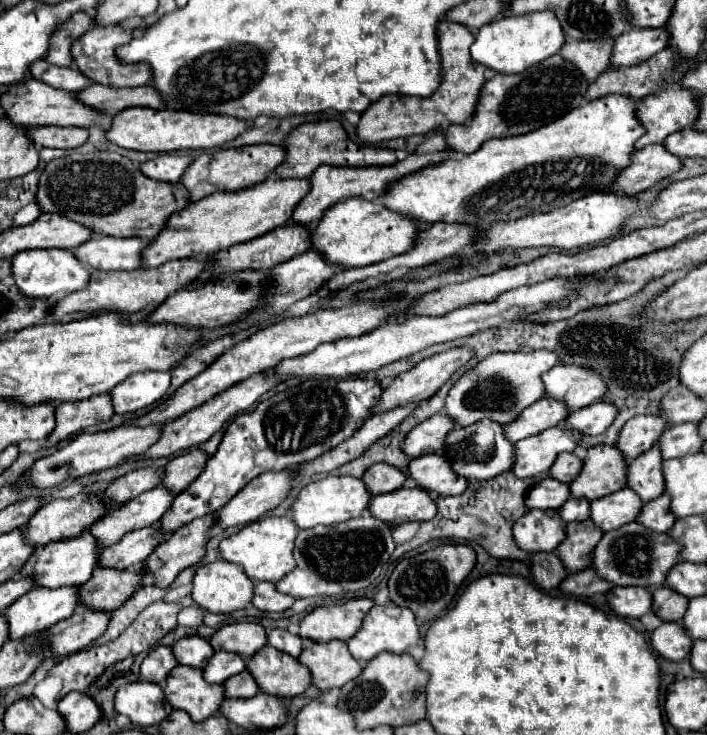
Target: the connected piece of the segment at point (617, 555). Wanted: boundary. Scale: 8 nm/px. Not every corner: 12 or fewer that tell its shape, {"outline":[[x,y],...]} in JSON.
{"outline":[[627,523],[591,567],[613,585],[661,585],[679,543]]}

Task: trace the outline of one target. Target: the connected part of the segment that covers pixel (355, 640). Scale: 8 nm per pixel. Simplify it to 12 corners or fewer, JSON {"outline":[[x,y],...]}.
{"outline":[[375,605],[347,641],[367,663],[381,651],[403,653],[419,641],[415,615]]}

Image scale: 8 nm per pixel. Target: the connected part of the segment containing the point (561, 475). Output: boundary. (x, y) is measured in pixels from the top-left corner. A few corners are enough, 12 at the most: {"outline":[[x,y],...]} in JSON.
{"outline":[[561,453],[549,469],[549,477],[571,483],[583,461],[573,453]]}

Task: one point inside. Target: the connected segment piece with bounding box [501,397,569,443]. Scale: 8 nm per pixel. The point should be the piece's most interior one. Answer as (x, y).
(546, 413)

